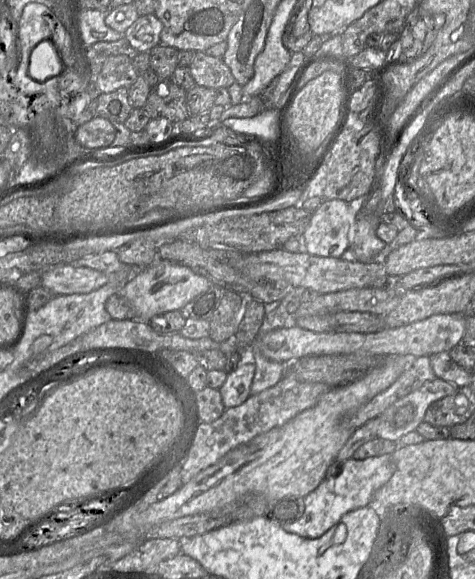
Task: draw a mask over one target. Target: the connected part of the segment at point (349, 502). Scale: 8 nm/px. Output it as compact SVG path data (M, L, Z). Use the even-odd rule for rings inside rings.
M392 454L362 460L350 458L343 462L341 472L337 476L325 478L316 489L304 497L305 510L298 520L280 526L287 532L305 538L318 538L347 512L368 506L372 495L391 478L394 471Z

